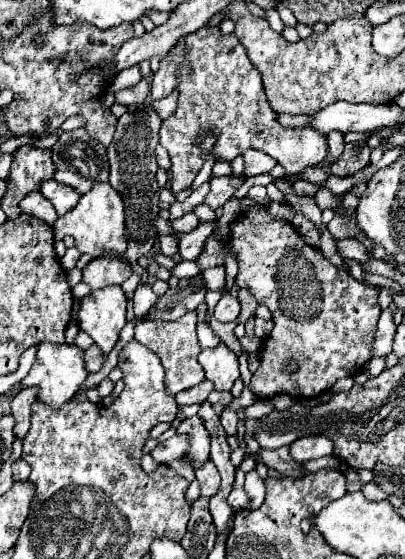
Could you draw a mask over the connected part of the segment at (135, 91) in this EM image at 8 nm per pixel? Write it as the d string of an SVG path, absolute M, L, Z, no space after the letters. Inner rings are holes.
M146 78L140 80L140 84L132 86L132 88L126 88L126 90L120 90L116 92L116 102L118 104L142 104L150 94L150 82Z

